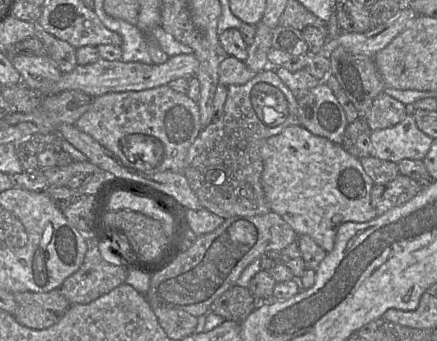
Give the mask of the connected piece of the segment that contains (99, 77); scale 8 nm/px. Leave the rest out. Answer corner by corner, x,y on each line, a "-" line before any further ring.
193,54
175,55
163,64
108,61
100,57
93,64
77,65
73,71
64,73
60,81
54,85
54,94
77,90
95,98
110,92
142,91
167,85
179,78
191,78
196,75
198,68
199,62

